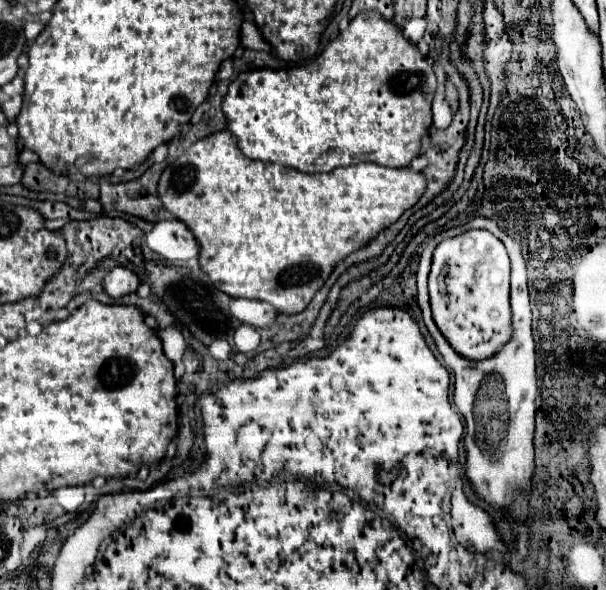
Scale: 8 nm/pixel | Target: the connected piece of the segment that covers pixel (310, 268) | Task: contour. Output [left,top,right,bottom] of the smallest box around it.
[159,130,423,316]

